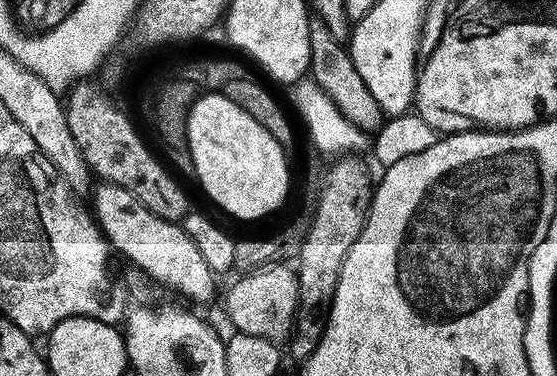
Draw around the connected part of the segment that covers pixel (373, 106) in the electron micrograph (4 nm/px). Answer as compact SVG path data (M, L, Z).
M311 16L309 21L311 61L309 74L326 96L337 105L341 115L350 124L356 125L364 133L377 132L384 123L384 116L379 103L368 91L364 79L357 72L355 63L350 57L349 50L336 38L318 16Z

